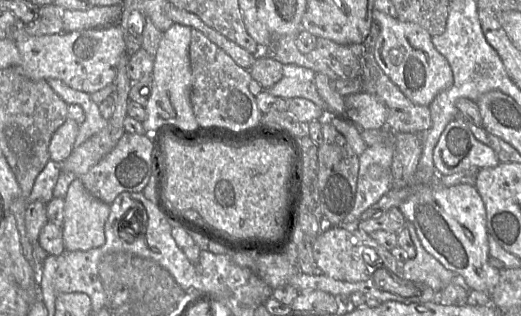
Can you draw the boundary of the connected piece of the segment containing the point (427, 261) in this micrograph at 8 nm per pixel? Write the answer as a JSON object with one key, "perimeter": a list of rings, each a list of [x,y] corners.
{"perimeter":[[[406,221],[405,225],[416,248],[416,255],[403,263],[401,277],[414,283],[425,284],[426,287],[440,292],[451,283],[455,273],[446,269],[423,248],[416,230],[410,222]]]}

